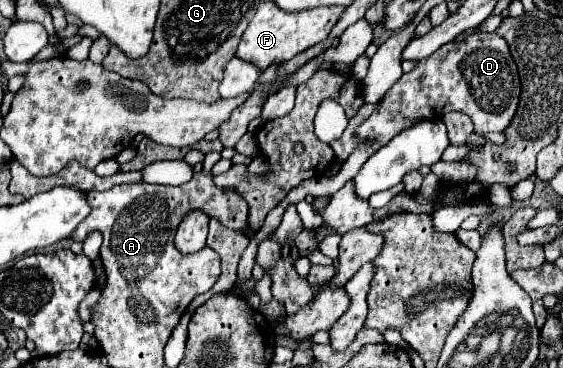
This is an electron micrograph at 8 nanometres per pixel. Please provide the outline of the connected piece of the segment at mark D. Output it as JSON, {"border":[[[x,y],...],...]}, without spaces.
{"border":[[[472,33],[464,41],[450,41],[444,45],[444,49],[438,49],[432,53],[432,57],[426,57],[424,61],[418,61],[416,67],[410,73],[404,73],[382,97],[380,109],[374,111],[360,127],[358,135],[368,139],[370,145],[358,147],[340,167],[340,171],[334,177],[314,177],[308,181],[302,181],[298,187],[294,187],[286,199],[272,209],[264,221],[263,226],[256,232],[255,238],[250,240],[250,245],[242,253],[242,259],[238,263],[238,281],[234,287],[236,295],[242,295],[240,285],[246,283],[252,277],[254,257],[256,257],[258,243],[266,240],[278,227],[282,215],[288,203],[298,203],[306,195],[322,197],[322,195],[334,195],[348,179],[352,179],[364,161],[380,147],[384,147],[396,133],[402,129],[408,129],[414,125],[414,121],[430,121],[440,119],[448,111],[462,111],[466,113],[474,123],[476,135],[486,135],[491,132],[503,132],[508,129],[508,123],[512,123],[512,117],[516,115],[520,101],[520,77],[516,63],[510,55],[510,49],[502,37],[496,33]]]}

